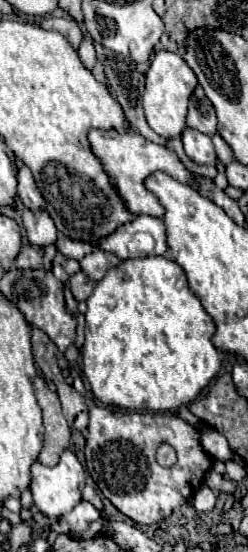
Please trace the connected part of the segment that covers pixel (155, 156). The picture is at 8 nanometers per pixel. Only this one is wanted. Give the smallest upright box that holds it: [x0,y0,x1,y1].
[87,127,197,217]

